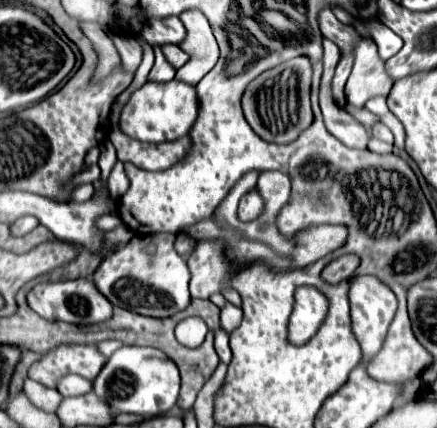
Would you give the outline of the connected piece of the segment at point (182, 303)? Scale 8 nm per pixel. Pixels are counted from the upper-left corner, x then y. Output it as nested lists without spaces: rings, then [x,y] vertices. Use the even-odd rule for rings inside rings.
[[[172,233],[132,237],[124,247],[108,255],[94,273],[96,287],[110,299],[112,305],[148,317],[172,317],[186,309],[190,305],[188,281],[190,271],[186,259],[174,251]]]

